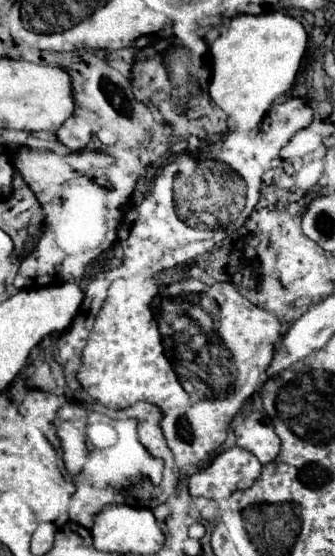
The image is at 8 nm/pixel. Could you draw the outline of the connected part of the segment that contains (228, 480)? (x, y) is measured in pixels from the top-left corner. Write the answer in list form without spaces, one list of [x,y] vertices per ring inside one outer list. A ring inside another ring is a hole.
[[[230,447],[216,455],[210,465],[190,477],[188,491],[192,497],[204,495],[208,499],[230,497],[236,489],[250,487],[260,475],[260,461],[242,447]]]

